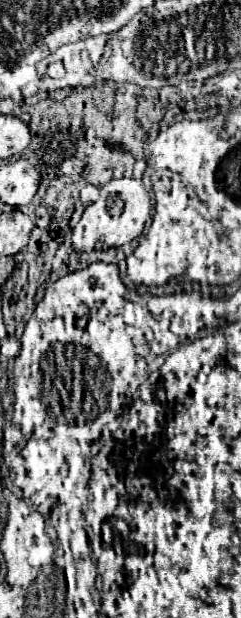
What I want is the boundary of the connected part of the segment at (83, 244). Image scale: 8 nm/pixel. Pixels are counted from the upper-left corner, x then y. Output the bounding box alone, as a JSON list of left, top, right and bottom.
[73,179,151,251]

